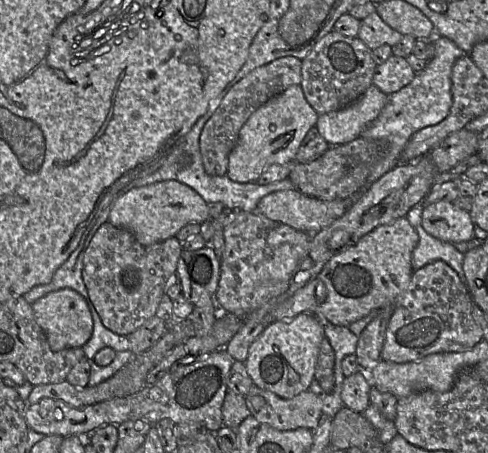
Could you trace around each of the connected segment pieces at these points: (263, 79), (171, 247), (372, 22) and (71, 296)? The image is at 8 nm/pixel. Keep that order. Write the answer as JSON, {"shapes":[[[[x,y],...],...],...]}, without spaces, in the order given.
{"shapes":[[[[282,57],[255,68],[233,85],[218,108],[204,125],[199,148],[206,173],[210,176],[226,175],[229,154],[235,147],[243,125],[253,112],[274,96],[281,94],[291,85],[301,83],[302,61],[295,57]]],[[[109,222],[103,223],[84,253],[81,272],[102,324],[116,334],[128,336],[154,316],[167,279],[176,273],[182,250],[182,242],[175,237],[144,246],[130,231]]],[[[374,12],[361,20],[358,37],[371,50],[374,50],[382,45],[394,46],[401,40],[403,35],[388,26]]],[[[63,288],[52,291],[31,304],[36,322],[45,333],[51,350],[81,348],[92,336],[93,319],[84,298],[75,290]]]]}

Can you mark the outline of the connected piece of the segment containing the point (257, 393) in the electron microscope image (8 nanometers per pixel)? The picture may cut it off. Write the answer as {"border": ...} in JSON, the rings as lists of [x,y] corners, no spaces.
{"border":[[[253,385],[244,397],[251,416],[277,430],[314,429],[323,414],[323,403],[311,390],[284,399]]]}

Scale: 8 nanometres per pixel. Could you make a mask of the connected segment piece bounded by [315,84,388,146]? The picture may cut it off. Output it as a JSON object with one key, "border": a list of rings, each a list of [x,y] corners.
{"border":[[[372,84],[355,102],[343,109],[318,116],[315,127],[330,146],[348,143],[360,137],[363,130],[380,114],[386,105],[388,96]]]}

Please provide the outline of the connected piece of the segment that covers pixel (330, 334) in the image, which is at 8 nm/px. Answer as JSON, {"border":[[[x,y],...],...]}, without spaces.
{"border":[[[324,322],[325,337],[335,352],[334,370],[337,375],[337,386],[343,385],[345,375],[342,371],[342,360],[345,356],[355,354],[358,337],[348,327]]]}

